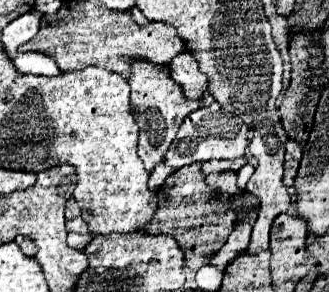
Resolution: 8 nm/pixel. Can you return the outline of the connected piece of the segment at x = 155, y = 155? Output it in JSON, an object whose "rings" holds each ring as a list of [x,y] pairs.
{"rings":[[[137,61],[133,65],[133,75],[129,79],[129,85],[131,85],[133,113],[135,113],[137,125],[141,129],[139,157],[145,163],[147,173],[151,173],[165,159],[165,153],[167,153],[169,145],[173,143],[183,119],[189,113],[193,113],[195,109],[199,109],[203,105],[203,101],[201,99],[199,101],[187,101],[187,97],[183,97],[183,91],[179,89],[179,85],[171,79],[169,69],[163,65]]]}

